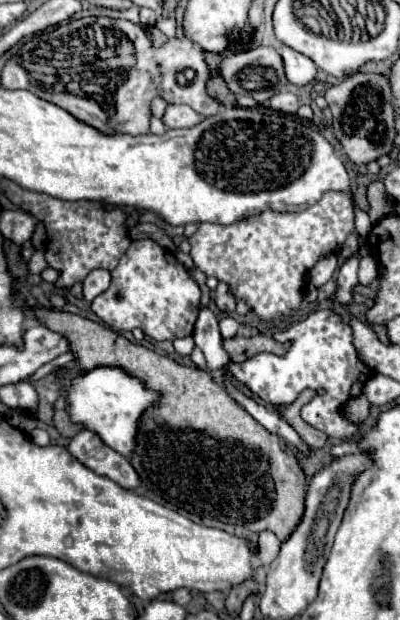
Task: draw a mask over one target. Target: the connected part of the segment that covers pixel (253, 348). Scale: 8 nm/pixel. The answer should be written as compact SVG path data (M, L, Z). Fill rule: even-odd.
M255 335L255 337L231 337L231 339L225 339L223 341L223 347L225 351L229 353L229 357L233 361L243 361L259 351L269 351L269 353L279 353L283 357L283 353L287 353L287 349L291 345L287 343L279 343L267 335Z

